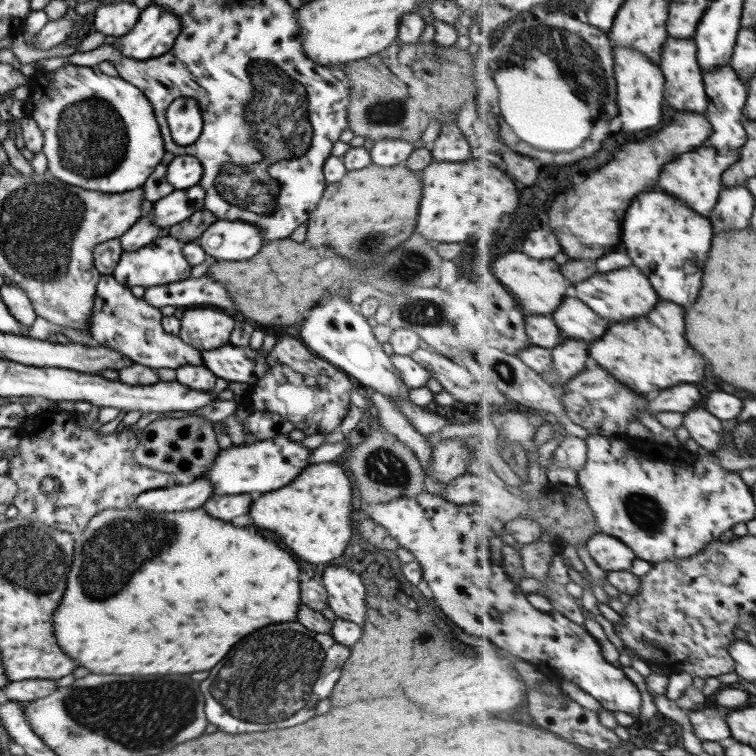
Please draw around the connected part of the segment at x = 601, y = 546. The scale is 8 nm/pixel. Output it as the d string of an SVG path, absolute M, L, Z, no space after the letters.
M601 532L589 539L587 550L595 563L605 572L630 571L633 560L639 558L635 550L631 550L631 546L627 546L614 535Z

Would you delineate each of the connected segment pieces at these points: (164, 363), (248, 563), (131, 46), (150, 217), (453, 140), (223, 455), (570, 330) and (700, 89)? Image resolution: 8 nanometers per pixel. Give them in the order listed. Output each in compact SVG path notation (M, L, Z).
M112 274L100 275L94 290L91 313L87 317L87 333L95 344L125 354L133 363L153 370L174 370L187 364L202 365L200 351L185 344L178 336L167 334L160 325L160 317L159 309L135 297L129 291L129 287L119 284Z
M135 504L125 510L99 510L85 526L85 530L76 536L73 545L73 562L67 576L67 586L63 598L59 600L55 614L51 614L53 634L57 646L79 666L87 668L93 674L131 674L131 676L149 676L149 674L191 674L213 668L225 652L249 632L275 622L295 620L295 610L299 604L299 582L297 582L297 564L291 554L283 552L275 542L265 540L259 534L251 534L243 528L233 528L227 522L209 518L201 508L183 510L173 514L155 514L143 512Z
M145 3L135 25L128 33L120 36L112 47L124 58L136 63L157 59L176 42L179 29L179 16L171 14L171 10L165 10L163 6Z
M199 184L185 190L173 189L173 192L152 203L149 212L141 214L141 217L157 229L169 228L203 208L203 197L205 192Z
M454 123L442 124L431 148L435 162L463 162L469 158L466 138Z
M287 435L265 438L251 444L231 445L227 449L219 449L211 466L201 473L201 478L211 480L211 488L215 494L249 494L249 492L271 492L291 482L299 472L309 465L309 449L299 441L293 441Z
M567 298L553 316L559 330L575 340L597 340L609 326L605 318L599 318L597 312L585 306L579 298Z
M667 37L663 45L662 61L663 74L666 75L666 101L677 111L693 112L706 115L710 106L710 99L706 94L705 72L698 62L698 44L691 38Z

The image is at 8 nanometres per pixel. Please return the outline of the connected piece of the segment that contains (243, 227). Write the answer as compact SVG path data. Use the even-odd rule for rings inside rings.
M240 221L213 222L194 242L216 260L247 260L259 252L263 238L255 226Z

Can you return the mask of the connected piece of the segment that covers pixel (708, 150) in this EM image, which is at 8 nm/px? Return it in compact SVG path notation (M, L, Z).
M701 146L697 151L680 155L676 161L668 163L662 170L659 184L667 194L675 194L675 198L687 202L693 210L705 217L713 217L722 190L725 188L723 179L727 170L734 166L740 158L740 150L730 151L721 155L714 146Z

